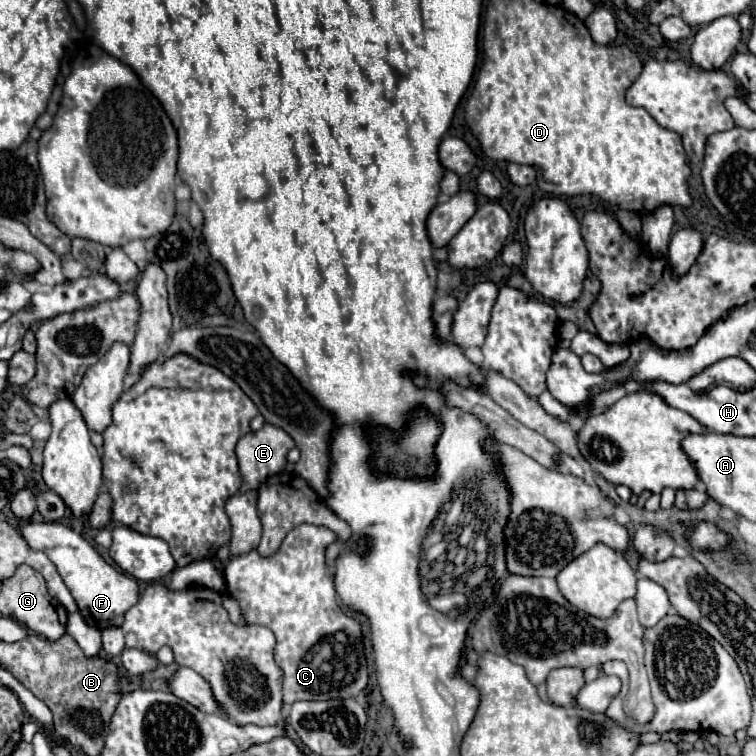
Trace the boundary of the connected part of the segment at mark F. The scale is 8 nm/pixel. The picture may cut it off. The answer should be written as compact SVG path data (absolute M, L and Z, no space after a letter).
M23 521L21 523L21 535L23 539L33 547L47 553L47 557L57 565L57 571L61 573L65 585L73 593L79 613L83 619L97 629L107 627L121 627L125 613L137 603L139 599L139 585L137 579L117 571L111 567L97 551L91 547L81 535L71 531L69 527L61 523L37 523L37 521Z

